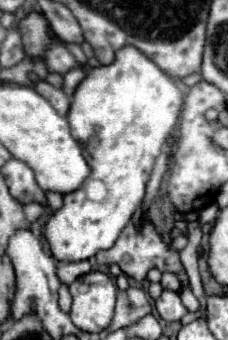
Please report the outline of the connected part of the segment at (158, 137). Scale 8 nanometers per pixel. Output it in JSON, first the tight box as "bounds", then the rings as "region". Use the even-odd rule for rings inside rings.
{"bounds":[44,46,182,262],"region":[[[124,46],[116,52],[116,60],[110,66],[98,66],[88,72],[72,96],[72,106],[68,112],[68,124],[72,136],[78,142],[92,142],[92,176],[94,176],[94,200],[84,188],[78,188],[64,196],[64,206],[54,212],[44,228],[44,236],[50,244],[52,256],[60,262],[78,262],[94,258],[98,250],[108,250],[122,228],[132,220],[138,204],[142,202],[146,182],[154,168],[156,158],[162,152],[162,144],[174,130],[178,116],[182,112],[182,92],[176,82],[162,72],[152,60],[148,60],[138,48]]]}

